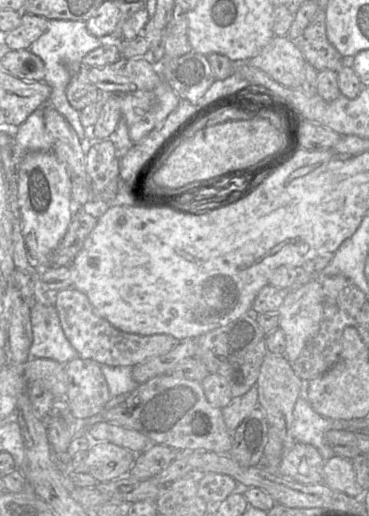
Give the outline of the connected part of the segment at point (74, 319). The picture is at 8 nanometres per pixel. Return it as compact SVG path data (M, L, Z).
M75 288L58 291L55 295L55 307L64 334L79 357L93 360L100 365L133 368L147 359L168 353L180 342L168 334L139 335L117 329L98 315L88 297Z

